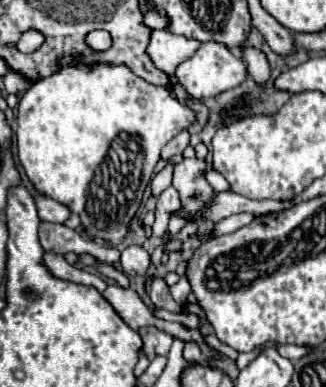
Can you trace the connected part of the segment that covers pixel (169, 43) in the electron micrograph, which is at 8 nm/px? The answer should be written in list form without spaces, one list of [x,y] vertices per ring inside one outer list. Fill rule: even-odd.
[[[154,31],[150,35],[146,53],[152,63],[170,77],[176,71],[178,63],[194,55],[198,45],[200,43],[194,43],[194,39],[182,39],[180,35],[170,35],[168,31]]]

